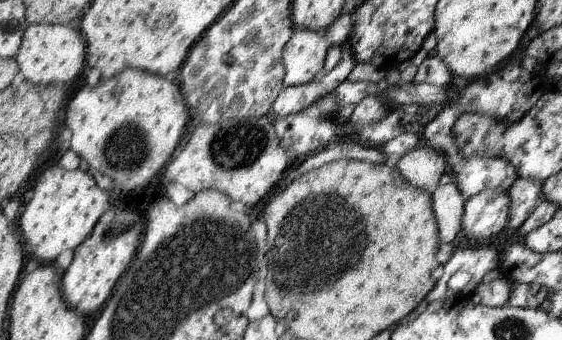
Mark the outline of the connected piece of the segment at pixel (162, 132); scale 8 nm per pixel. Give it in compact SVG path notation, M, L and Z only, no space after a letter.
M127 69L127 71L119 73L119 76L113 77L112 79L102 78L97 85L93 87L87 85L85 89L81 89L81 93L73 99L73 103L71 103L69 109L67 109L67 127L71 129L71 131L69 131L71 149L77 151L82 159L87 159L87 161L95 167L95 170L99 169L99 171L103 171L105 175L113 177L113 179L115 179L121 187L125 187L125 189L137 189L137 187L141 187L141 185L147 185L147 183L153 181L159 173L163 173L165 167L170 165L172 161L171 157L174 157L173 153L175 153L175 149L177 149L177 145L179 145L179 141L181 141L181 137L183 137L185 125L187 125L187 121L189 121L189 113L187 113L187 107L185 107L183 97L181 91L179 91L179 87L177 87L175 83L171 83L170 76L164 77L152 73L151 71L146 71L145 69Z

